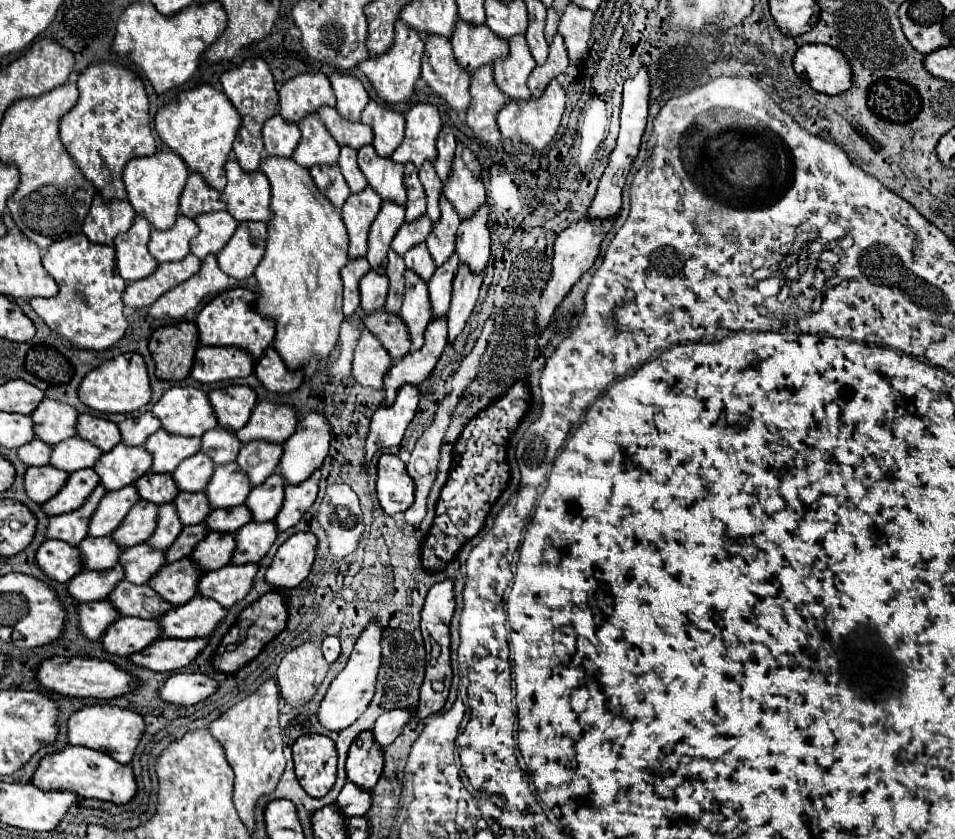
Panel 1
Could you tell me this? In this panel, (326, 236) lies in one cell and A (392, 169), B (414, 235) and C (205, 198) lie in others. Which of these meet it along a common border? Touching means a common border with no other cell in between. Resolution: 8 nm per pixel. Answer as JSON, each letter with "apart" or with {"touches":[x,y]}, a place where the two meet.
{"A":"apart","B":"apart","C":"apart"}

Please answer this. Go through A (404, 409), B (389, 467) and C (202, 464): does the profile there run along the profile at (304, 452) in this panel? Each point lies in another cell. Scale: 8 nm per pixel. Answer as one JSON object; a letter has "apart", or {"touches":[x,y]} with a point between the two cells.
{"A":"apart","B":"apart","C":"apart"}

